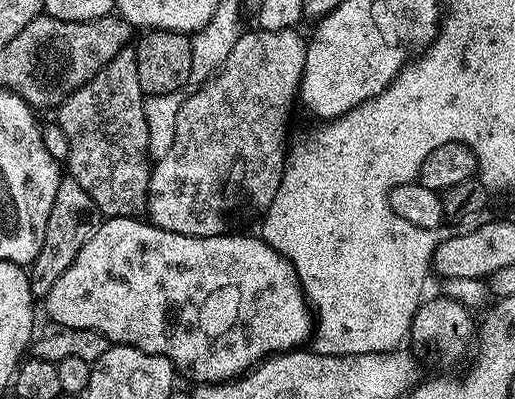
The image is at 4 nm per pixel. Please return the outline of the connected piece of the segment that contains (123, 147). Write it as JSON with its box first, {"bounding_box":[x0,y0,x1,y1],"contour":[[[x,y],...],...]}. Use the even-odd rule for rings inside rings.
{"bounding_box":[56,48,152,218],"contour":[[[124,48],[120,53],[110,61],[110,63],[100,72],[96,72],[96,76],[91,82],[85,82],[78,90],[73,90],[68,97],[64,99],[61,106],[57,107],[56,120],[60,124],[60,128],[64,128],[64,133],[68,136],[68,160],[65,165],[68,167],[69,177],[76,180],[76,184],[80,184],[80,188],[84,188],[84,192],[88,192],[88,196],[92,196],[92,200],[96,204],[96,208],[106,218],[137,218],[146,214],[146,197],[148,196],[148,188],[150,187],[150,171],[152,169],[152,159],[150,157],[150,149],[148,148],[148,120],[146,119],[146,102],[140,88],[140,72],[136,69],[136,56],[134,50]]]}

